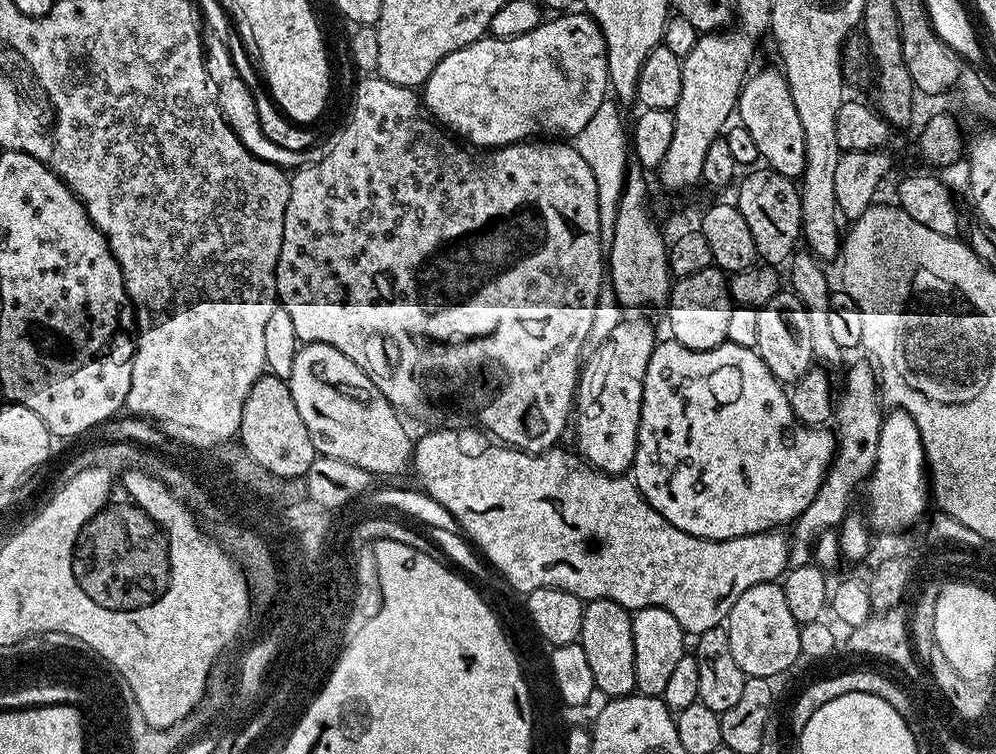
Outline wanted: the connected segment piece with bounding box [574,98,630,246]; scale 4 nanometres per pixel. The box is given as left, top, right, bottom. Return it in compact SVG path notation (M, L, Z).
M606 98L602 102L602 106L598 106L598 110L594 110L594 115L590 117L590 122L586 122L586 126L582 126L582 130L574 137L574 146L578 150L578 154L582 154L582 159L586 162L586 166L590 166L590 170L594 174L594 182L598 185L600 243L604 246L611 244L614 238L614 222L618 218L618 202L622 198L624 180L628 176L630 167L630 132L626 127L626 120L624 124L624 116L620 113L619 107L621 108L621 105L615 99Z

